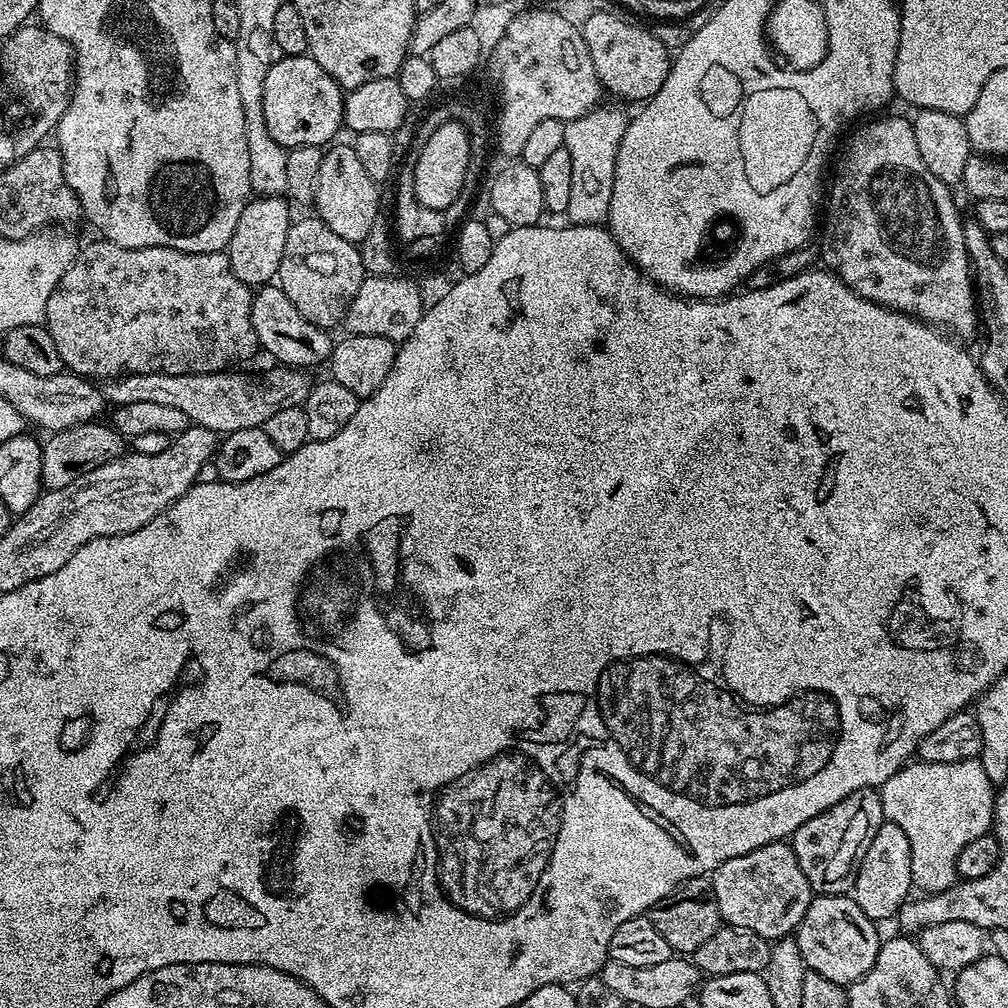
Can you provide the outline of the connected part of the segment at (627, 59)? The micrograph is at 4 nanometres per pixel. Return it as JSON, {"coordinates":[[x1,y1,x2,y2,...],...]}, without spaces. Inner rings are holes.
{"coordinates":[[612,10,598,12,583,24,582,31,586,50,590,50,590,62,594,62,596,77,605,93,613,92,624,100,647,102,654,94,658,94,658,90,662,90,662,82,666,82,668,71,672,69,670,49,658,42,651,27,631,24,614,13]]}

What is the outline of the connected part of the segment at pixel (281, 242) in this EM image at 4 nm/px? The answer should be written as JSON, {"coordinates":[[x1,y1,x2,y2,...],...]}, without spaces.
{"coordinates":[[261,196,249,199,248,205,242,210,242,218,238,218,238,226,234,230,234,234,230,238,227,246,228,261,230,262,230,270,234,270,234,274,243,284,249,286,263,286,273,283,277,279,279,263,282,262,282,252,286,245,286,234,291,227,294,216,288,213,289,201,284,196]]}

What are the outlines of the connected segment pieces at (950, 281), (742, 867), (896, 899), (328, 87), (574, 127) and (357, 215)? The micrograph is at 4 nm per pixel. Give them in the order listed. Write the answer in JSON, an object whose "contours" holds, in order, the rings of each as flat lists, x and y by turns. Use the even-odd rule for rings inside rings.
{"contours":[[[884,116,872,118,869,124,861,123,856,133,852,136,852,141,848,144,848,149,844,152,844,161,840,164,840,173,836,176,836,181,832,184,832,197,827,197,826,208,828,204,828,221,823,221,822,232,824,228,824,237,818,243,818,256,822,261,823,267,827,271,839,276,840,281,846,287,859,294,863,300,870,300,874,304,883,306,888,310,903,312,906,316,915,316,917,320,924,321,925,324,933,325,941,330,947,330,957,337,968,336,972,331,978,328,978,304,977,289,974,287,974,273,972,265,968,258,966,242,964,241,965,221,960,220,960,212,956,209,956,204,952,201,953,189,944,184,922,162,918,154,917,143,914,142,914,130,912,129,911,119,904,116]],[[788,842,758,846,758,850,750,850,750,854,730,858,711,873,710,879,721,921,754,930,754,934,769,942,791,937,795,933,814,895]],[[885,822,859,858,856,885,850,895,858,902,858,906,862,906,862,914,866,914,866,918,883,922,891,921,895,917,904,901,909,899,911,892,908,891,913,891,913,888,910,838,906,838,906,830,902,830,902,826]],[[281,55,280,60,270,66,262,86,262,114,266,130,274,142,286,149,327,145,337,139,336,131,341,131,344,123,344,98,340,83,330,78,330,74,326,74,312,56]],[[597,106,582,118,567,121,564,126,564,148,570,150,572,188,566,216,572,224,603,225,608,218,610,198,614,190,614,170,618,162,618,146,628,129,629,117,620,108]],[[337,143,337,148,329,147,321,158,321,169,318,170,314,199,315,215,330,230,344,238,346,242,360,245,367,237,370,226,382,214,378,182,366,174,358,154,354,154,351,143],[332,148,332,149,331,149]]]}

